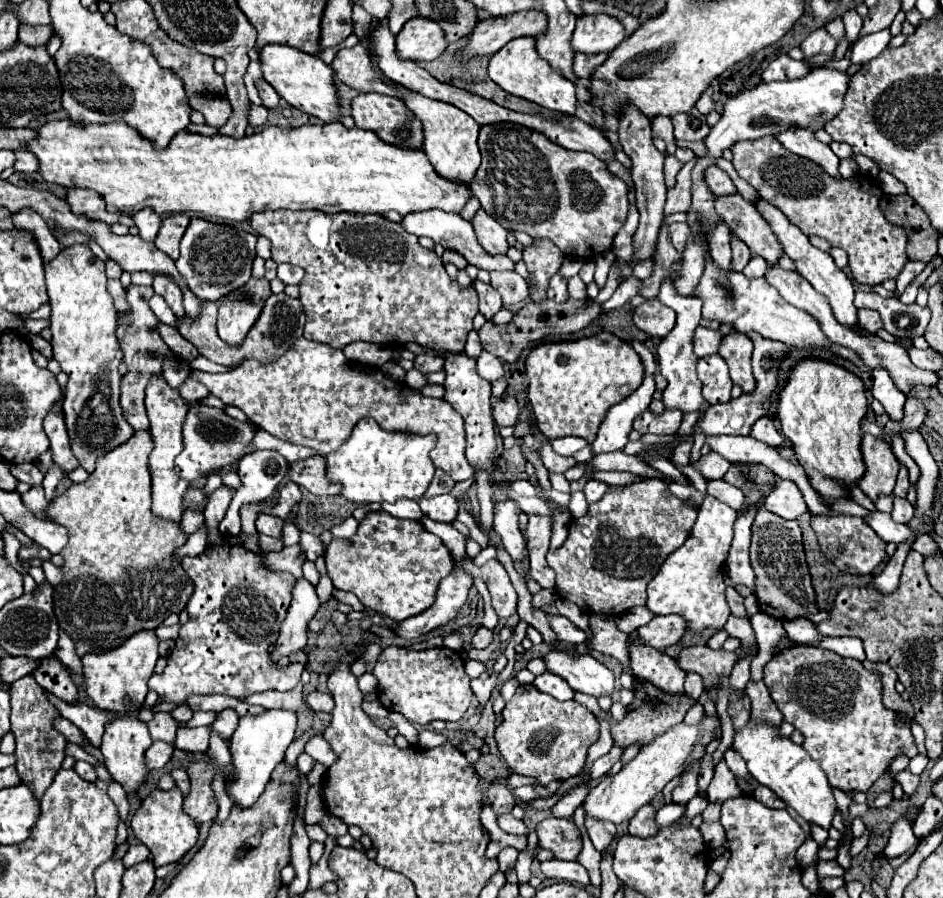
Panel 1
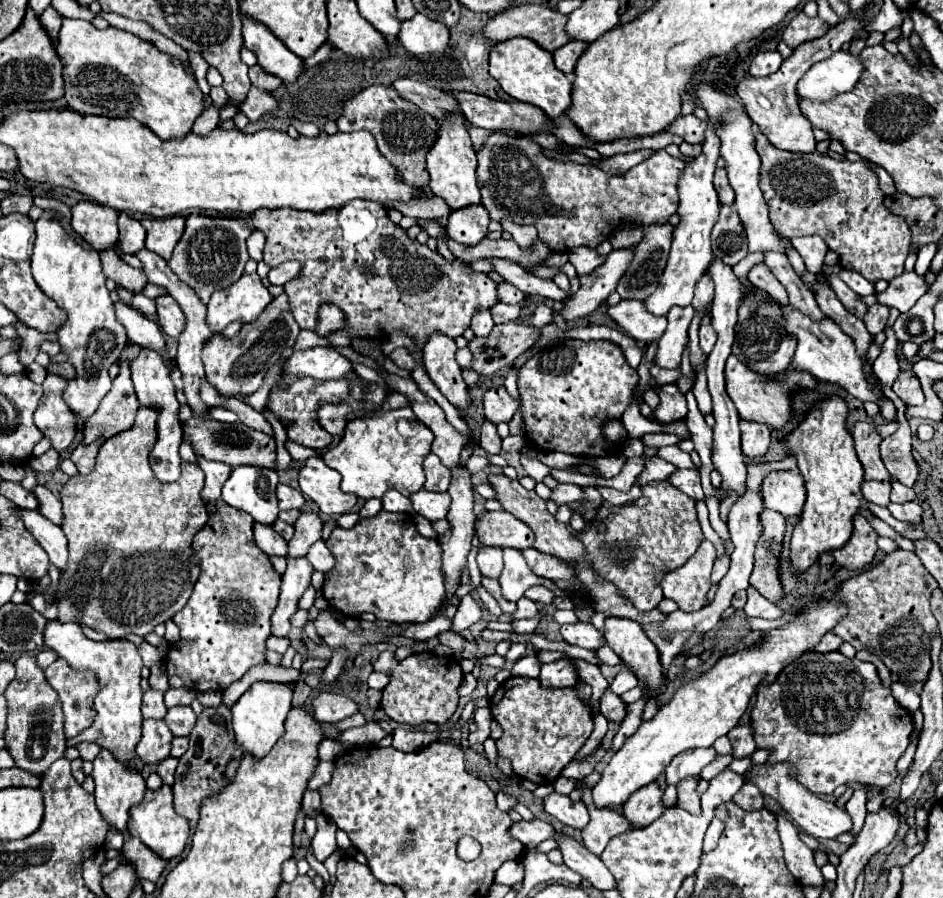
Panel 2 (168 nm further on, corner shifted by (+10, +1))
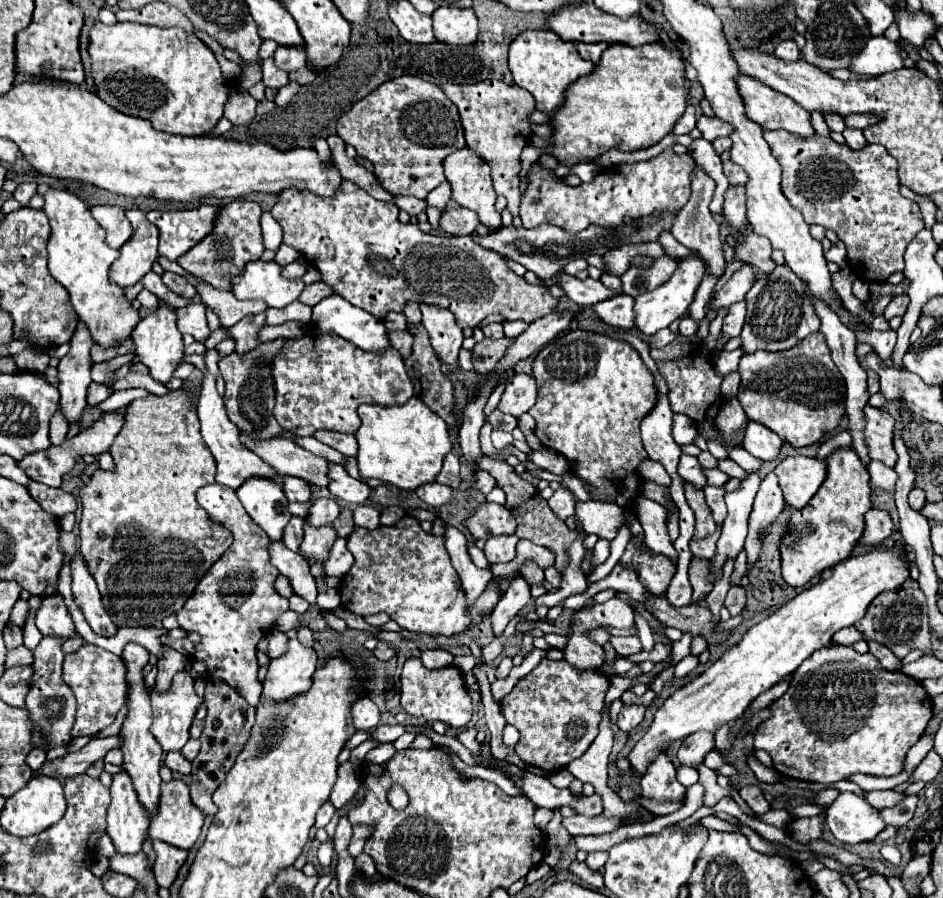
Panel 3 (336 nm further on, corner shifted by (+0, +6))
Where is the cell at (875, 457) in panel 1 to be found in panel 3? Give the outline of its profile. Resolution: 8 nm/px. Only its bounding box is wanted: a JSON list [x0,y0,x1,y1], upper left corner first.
[864,404,898,468]

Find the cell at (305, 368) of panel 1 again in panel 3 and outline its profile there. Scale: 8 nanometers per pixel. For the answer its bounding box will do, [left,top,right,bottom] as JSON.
[314,430,356,456]

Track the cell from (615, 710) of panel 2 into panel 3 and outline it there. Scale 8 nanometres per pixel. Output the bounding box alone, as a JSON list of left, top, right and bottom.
[618,704,646,732]

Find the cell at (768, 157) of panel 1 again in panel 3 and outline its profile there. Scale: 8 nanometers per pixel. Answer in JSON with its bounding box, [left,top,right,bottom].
[764,130,924,282]

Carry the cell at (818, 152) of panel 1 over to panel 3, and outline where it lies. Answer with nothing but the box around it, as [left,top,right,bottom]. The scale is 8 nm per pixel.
[736,76,816,138]

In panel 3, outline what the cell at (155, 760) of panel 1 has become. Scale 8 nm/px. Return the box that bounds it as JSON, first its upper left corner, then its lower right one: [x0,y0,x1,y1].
[150,670,202,752]

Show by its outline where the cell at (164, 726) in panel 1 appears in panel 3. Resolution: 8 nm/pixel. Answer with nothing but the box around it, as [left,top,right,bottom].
[154,648,188,692]

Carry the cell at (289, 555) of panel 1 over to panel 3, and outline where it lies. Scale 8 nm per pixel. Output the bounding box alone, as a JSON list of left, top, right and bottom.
[308,498,340,528]

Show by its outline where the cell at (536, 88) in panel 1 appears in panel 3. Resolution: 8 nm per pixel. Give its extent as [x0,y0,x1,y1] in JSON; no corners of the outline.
[508,30,594,114]

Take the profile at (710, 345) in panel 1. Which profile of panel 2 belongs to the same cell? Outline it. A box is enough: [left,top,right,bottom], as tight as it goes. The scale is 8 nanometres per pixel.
[700,325,716,355]

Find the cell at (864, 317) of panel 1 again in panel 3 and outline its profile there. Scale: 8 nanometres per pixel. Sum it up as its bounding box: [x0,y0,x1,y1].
[884,296,908,320]

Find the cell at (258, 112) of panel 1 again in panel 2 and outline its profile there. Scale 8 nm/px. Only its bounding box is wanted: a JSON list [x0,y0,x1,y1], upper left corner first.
[240,87,276,121]

